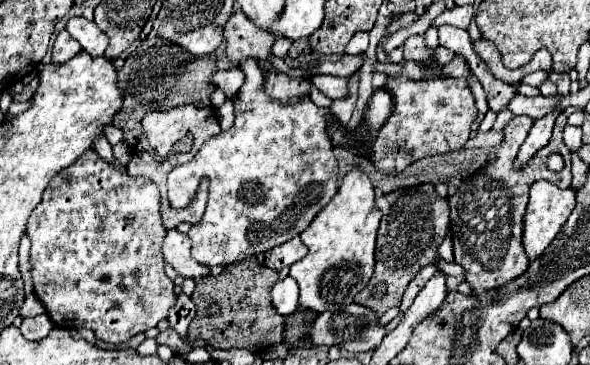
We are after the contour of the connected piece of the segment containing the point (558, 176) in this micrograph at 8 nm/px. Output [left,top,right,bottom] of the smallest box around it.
[449,112,571,294]

